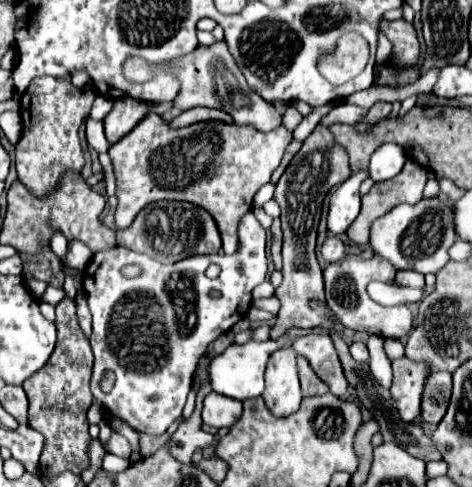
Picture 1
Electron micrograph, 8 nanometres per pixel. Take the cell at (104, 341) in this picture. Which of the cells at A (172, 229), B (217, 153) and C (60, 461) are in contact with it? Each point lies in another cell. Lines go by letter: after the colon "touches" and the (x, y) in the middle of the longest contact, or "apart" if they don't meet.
A: touches (161, 261)
B: touches (237, 235)
C: touches (91, 369)

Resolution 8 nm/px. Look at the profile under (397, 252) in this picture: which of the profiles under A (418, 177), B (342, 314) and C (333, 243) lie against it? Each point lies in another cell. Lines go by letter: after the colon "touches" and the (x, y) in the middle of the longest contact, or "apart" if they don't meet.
A: touches (388, 212)
B: touches (387, 260)
C: apart

